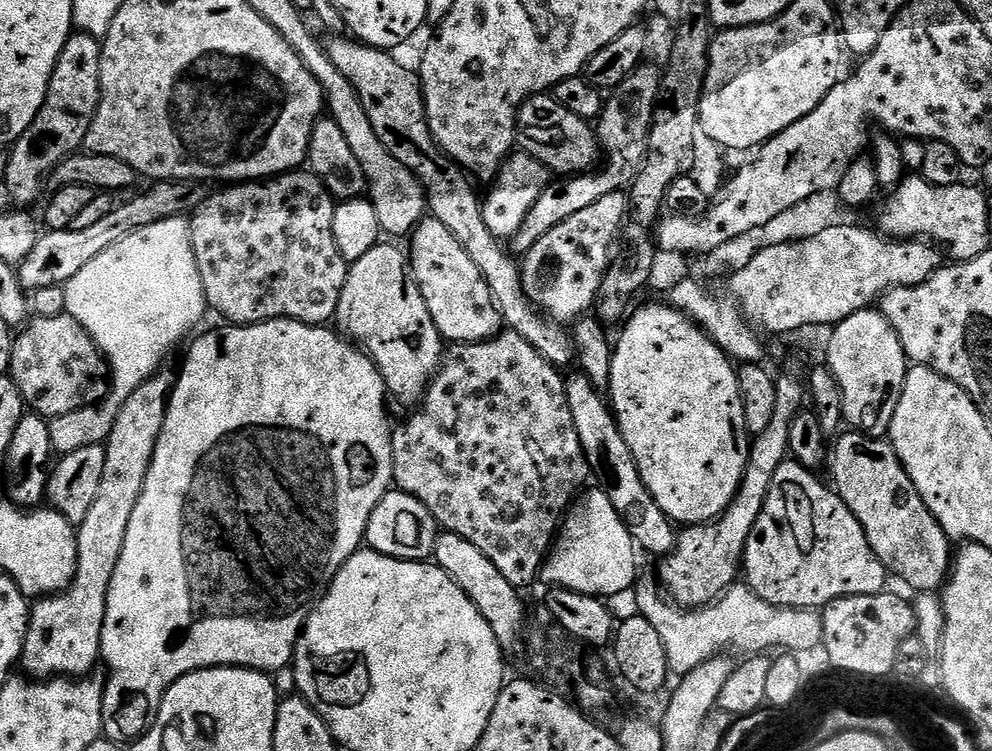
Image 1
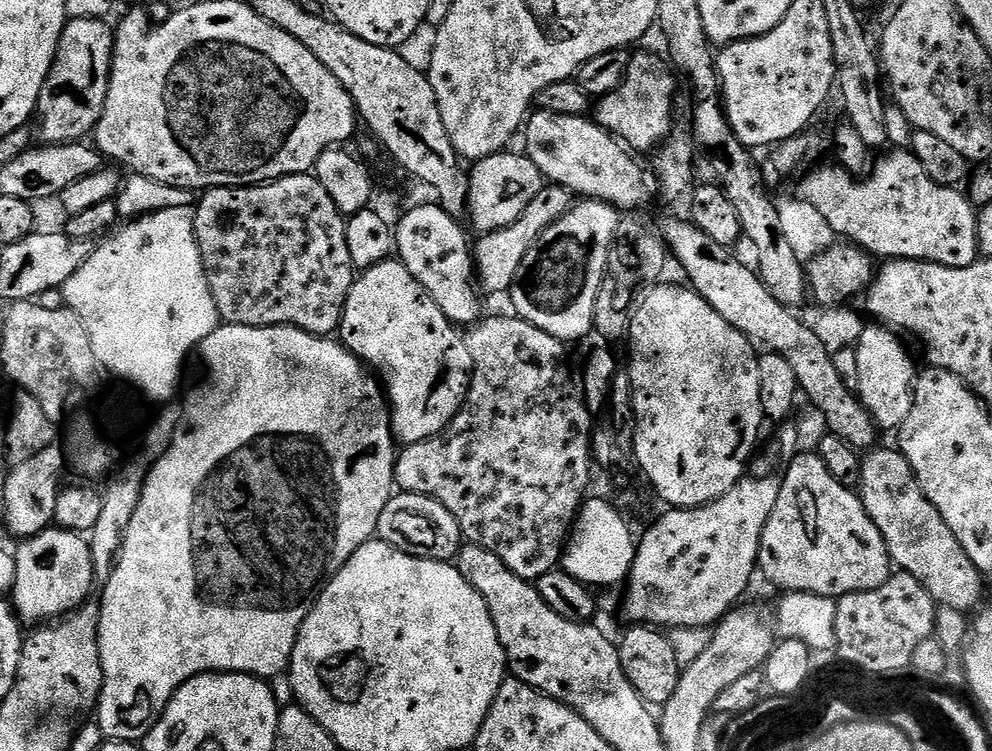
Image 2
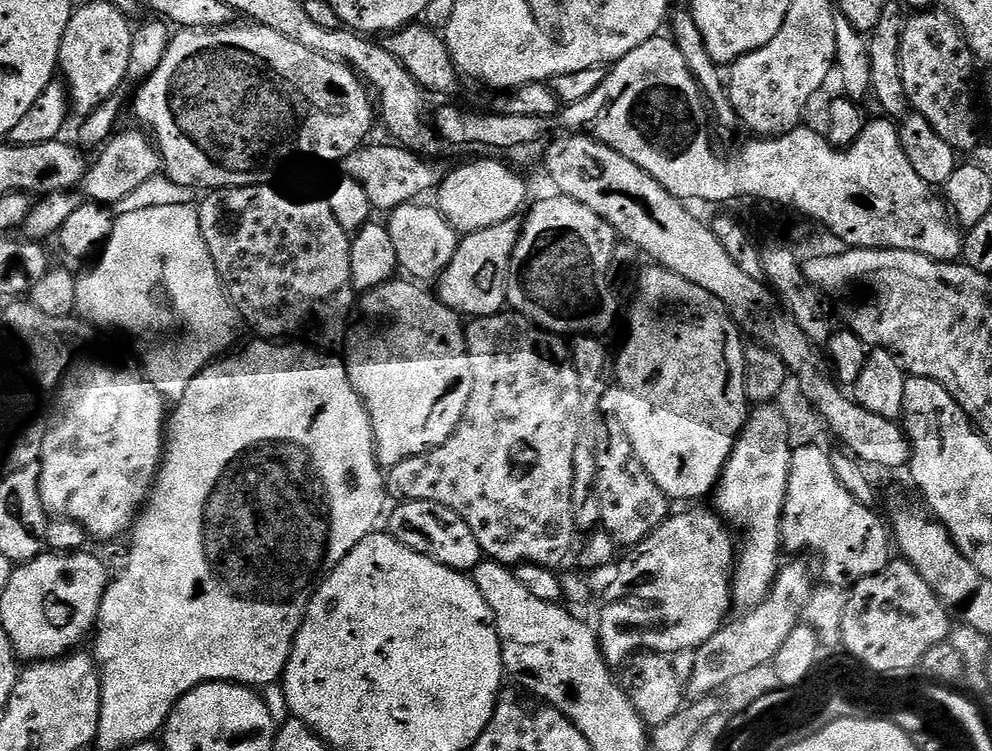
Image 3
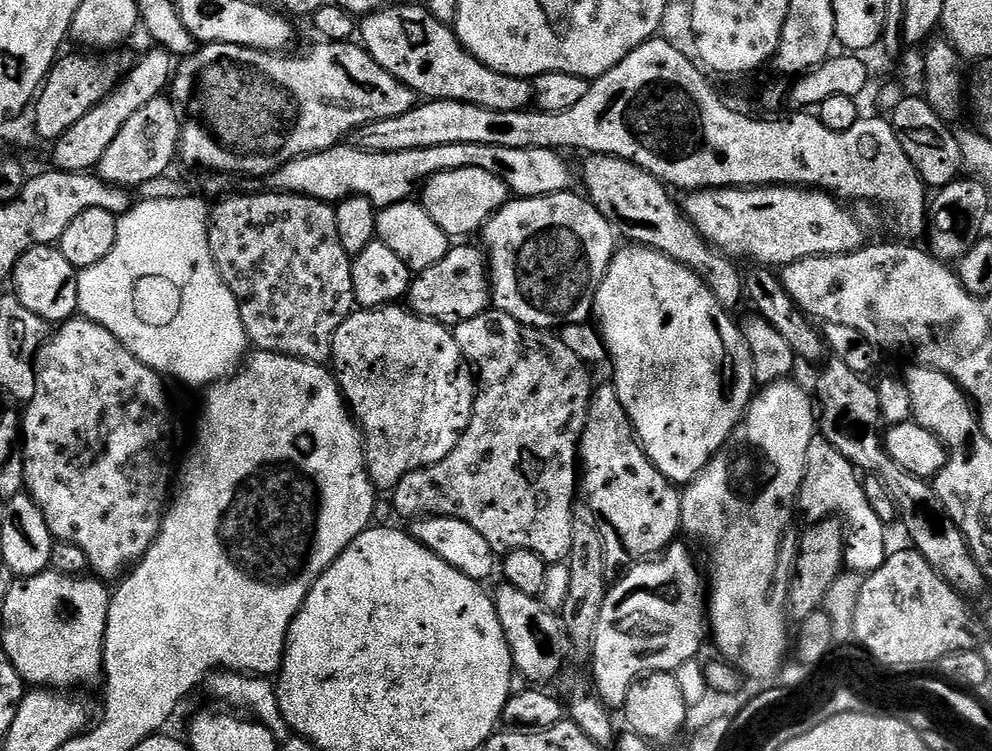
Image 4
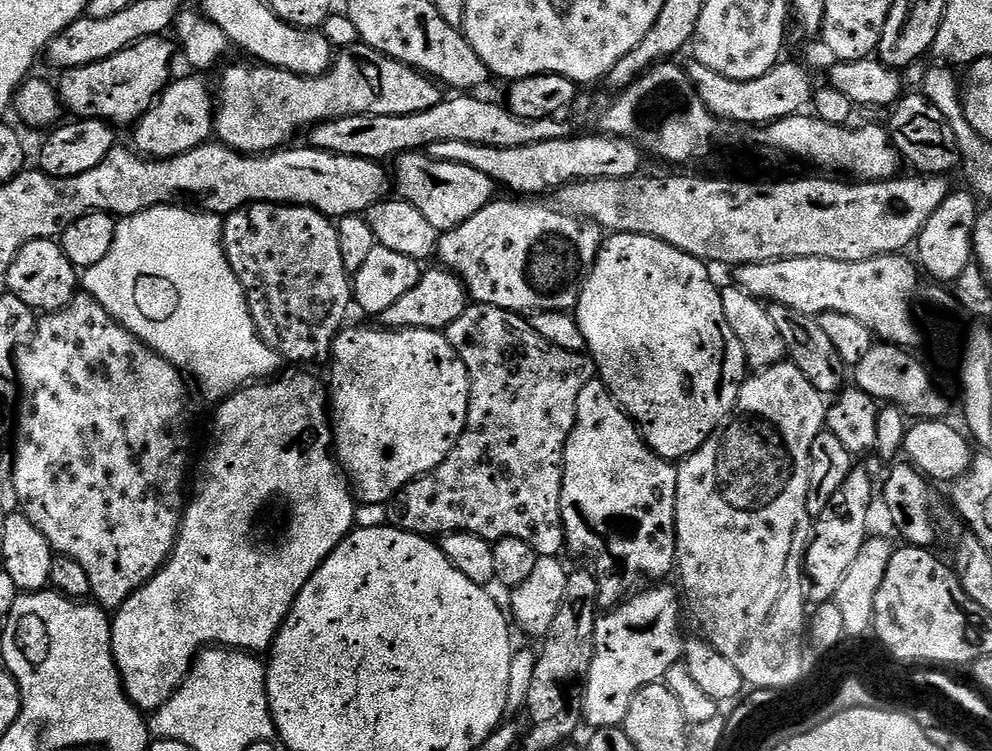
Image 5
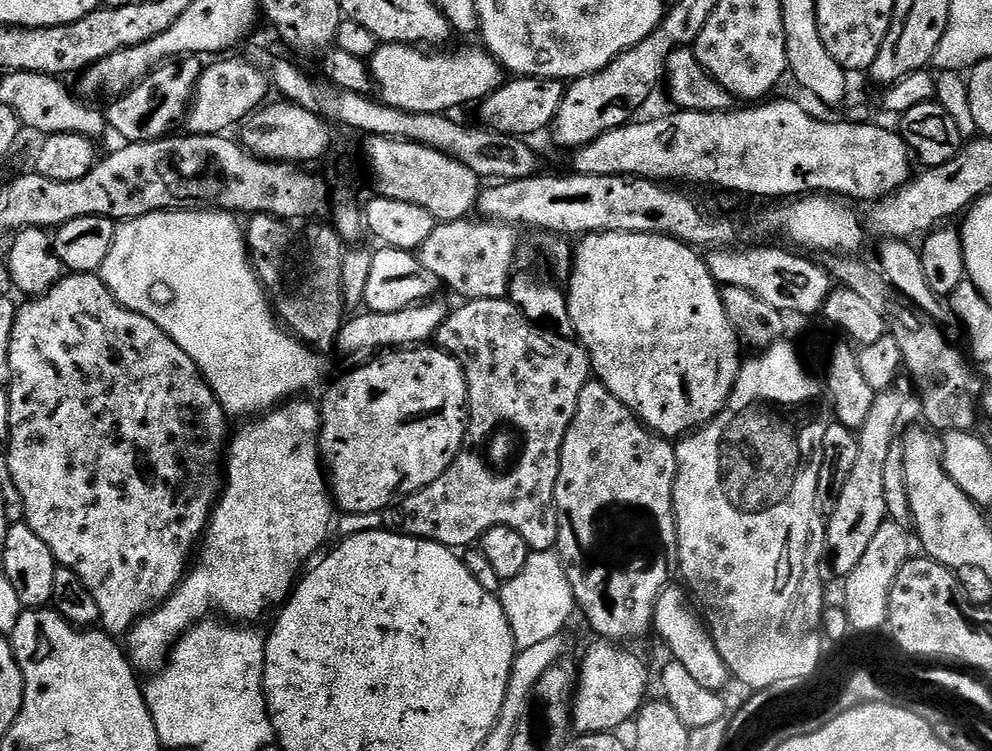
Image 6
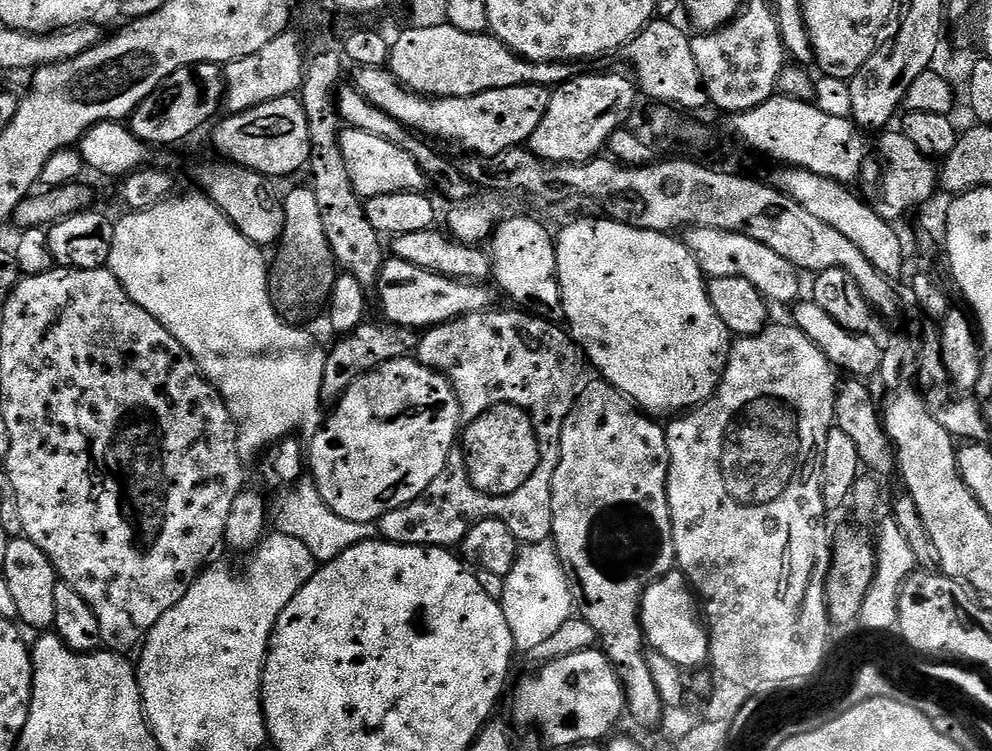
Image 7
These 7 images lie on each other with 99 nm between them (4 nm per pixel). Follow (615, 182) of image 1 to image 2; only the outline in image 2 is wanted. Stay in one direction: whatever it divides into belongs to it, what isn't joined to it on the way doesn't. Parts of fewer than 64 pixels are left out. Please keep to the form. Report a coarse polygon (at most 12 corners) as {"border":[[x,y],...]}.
{"border":[[549,183],[505,228],[474,244],[481,293],[507,293],[526,254],[572,209]]}

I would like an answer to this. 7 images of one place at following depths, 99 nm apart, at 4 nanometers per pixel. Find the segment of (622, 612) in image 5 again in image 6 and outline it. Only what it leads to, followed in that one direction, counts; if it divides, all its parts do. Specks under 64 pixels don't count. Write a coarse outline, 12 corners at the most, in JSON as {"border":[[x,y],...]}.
{"border":[[596,642],[579,665],[572,723],[616,732],[645,703],[648,668]]}

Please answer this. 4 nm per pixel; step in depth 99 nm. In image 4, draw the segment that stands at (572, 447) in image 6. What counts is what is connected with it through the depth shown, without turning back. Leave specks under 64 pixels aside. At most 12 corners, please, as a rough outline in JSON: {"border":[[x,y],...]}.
{"border":[[611,383],[593,391],[578,488],[625,550],[682,532],[677,485],[640,447]]}

